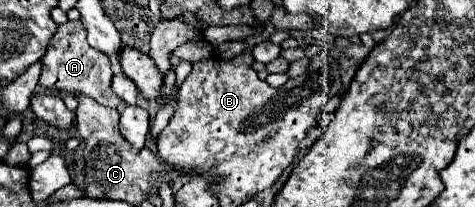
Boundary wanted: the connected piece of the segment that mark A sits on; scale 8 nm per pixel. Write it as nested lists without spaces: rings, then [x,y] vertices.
[[[77,20],[77,22],[61,24],[57,28],[55,36],[51,38],[49,48],[43,56],[43,72],[39,78],[39,86],[67,90],[73,94],[83,92],[107,108],[119,108],[119,106],[123,106],[123,100],[113,92],[111,78],[113,78],[113,70],[111,70],[109,58],[105,58],[105,54],[101,54],[99,50],[95,50],[87,44],[81,22]]]

